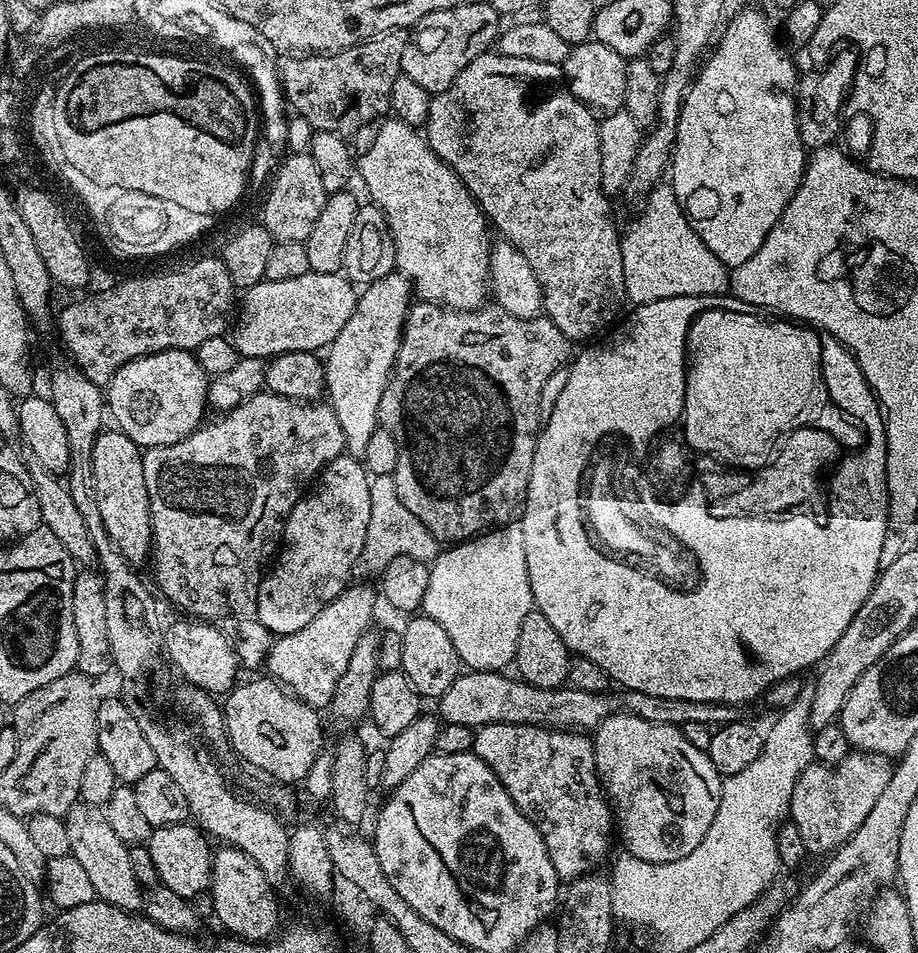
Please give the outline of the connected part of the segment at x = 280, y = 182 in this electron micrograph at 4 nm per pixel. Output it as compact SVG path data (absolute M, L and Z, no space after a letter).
M311 151L293 152L279 161L270 183L267 185L268 197L264 200L264 217L262 223L273 241L298 242L310 238L310 229L318 214L322 214L322 206L326 206L330 193L322 186L322 178L318 175L318 165L314 163Z

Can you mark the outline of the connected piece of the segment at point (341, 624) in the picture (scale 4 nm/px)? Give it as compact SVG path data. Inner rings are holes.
M349 583L348 587L338 594L338 598L334 598L318 614L314 614L314 618L310 618L310 622L306 622L302 630L294 630L294 634L276 636L268 655L267 675L312 708L327 709L334 698L334 690L338 690L338 678L342 678L346 665L350 663L350 654L354 654L354 646L358 646L363 636L369 635L371 628L368 627L371 626L372 615L376 612L376 600L378 604L377 589L373 585L372 588L368 584Z

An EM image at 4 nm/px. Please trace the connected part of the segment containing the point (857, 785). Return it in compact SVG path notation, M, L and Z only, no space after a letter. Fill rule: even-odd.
M852 750L842 762L833 765L813 762L801 776L796 777L790 805L790 823L798 826L798 834L802 834L802 842L806 842L809 853L831 854L849 840L854 830L858 830L858 826L866 822L866 814L874 810L874 802L878 802L882 790L886 790L886 782L890 782L893 767L893 761L889 757L880 756L877 752Z

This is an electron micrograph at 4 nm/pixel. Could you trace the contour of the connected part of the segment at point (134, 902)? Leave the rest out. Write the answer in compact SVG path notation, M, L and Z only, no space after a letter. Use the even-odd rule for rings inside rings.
M77 802L63 817L63 822L70 840L70 854L81 864L82 870L86 870L96 891L96 899L105 900L123 912L139 913L144 907L144 893L130 864L129 845L124 844L118 834L114 834L110 822L106 822L103 807Z

